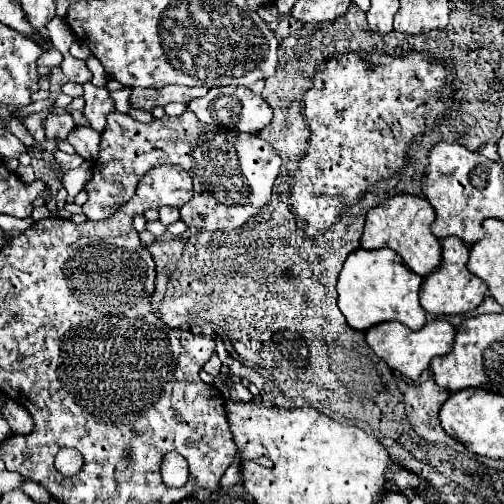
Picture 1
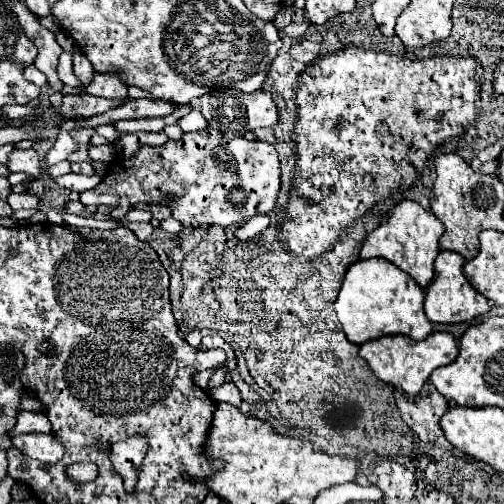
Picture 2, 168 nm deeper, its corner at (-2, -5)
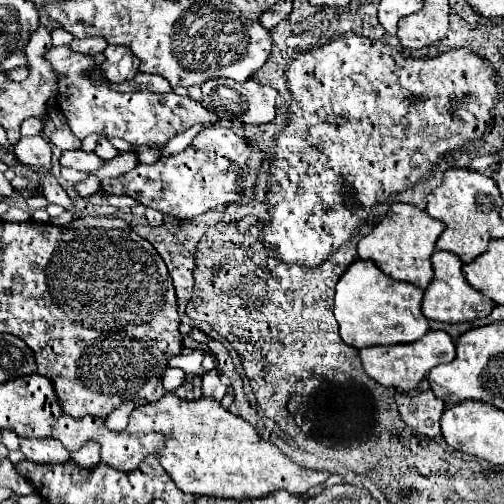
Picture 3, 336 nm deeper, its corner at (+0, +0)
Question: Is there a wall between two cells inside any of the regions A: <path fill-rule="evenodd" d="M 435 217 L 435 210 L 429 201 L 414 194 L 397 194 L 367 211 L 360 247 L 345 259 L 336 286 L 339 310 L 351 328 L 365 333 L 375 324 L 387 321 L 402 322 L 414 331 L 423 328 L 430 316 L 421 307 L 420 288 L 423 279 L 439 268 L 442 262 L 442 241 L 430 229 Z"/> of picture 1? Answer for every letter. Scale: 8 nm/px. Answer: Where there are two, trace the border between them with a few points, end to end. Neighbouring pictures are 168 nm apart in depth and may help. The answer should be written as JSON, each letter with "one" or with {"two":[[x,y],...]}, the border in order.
{"A":{"two":[[359,247],[366,249],[389,247],[423,278]]}}

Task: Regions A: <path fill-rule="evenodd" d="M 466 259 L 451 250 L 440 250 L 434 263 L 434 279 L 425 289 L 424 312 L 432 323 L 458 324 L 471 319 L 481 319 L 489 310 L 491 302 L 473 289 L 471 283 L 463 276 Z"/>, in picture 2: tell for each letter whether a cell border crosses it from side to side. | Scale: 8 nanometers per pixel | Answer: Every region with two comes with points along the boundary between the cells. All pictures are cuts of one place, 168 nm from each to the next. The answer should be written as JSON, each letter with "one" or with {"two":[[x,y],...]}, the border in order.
{"A":"one"}

